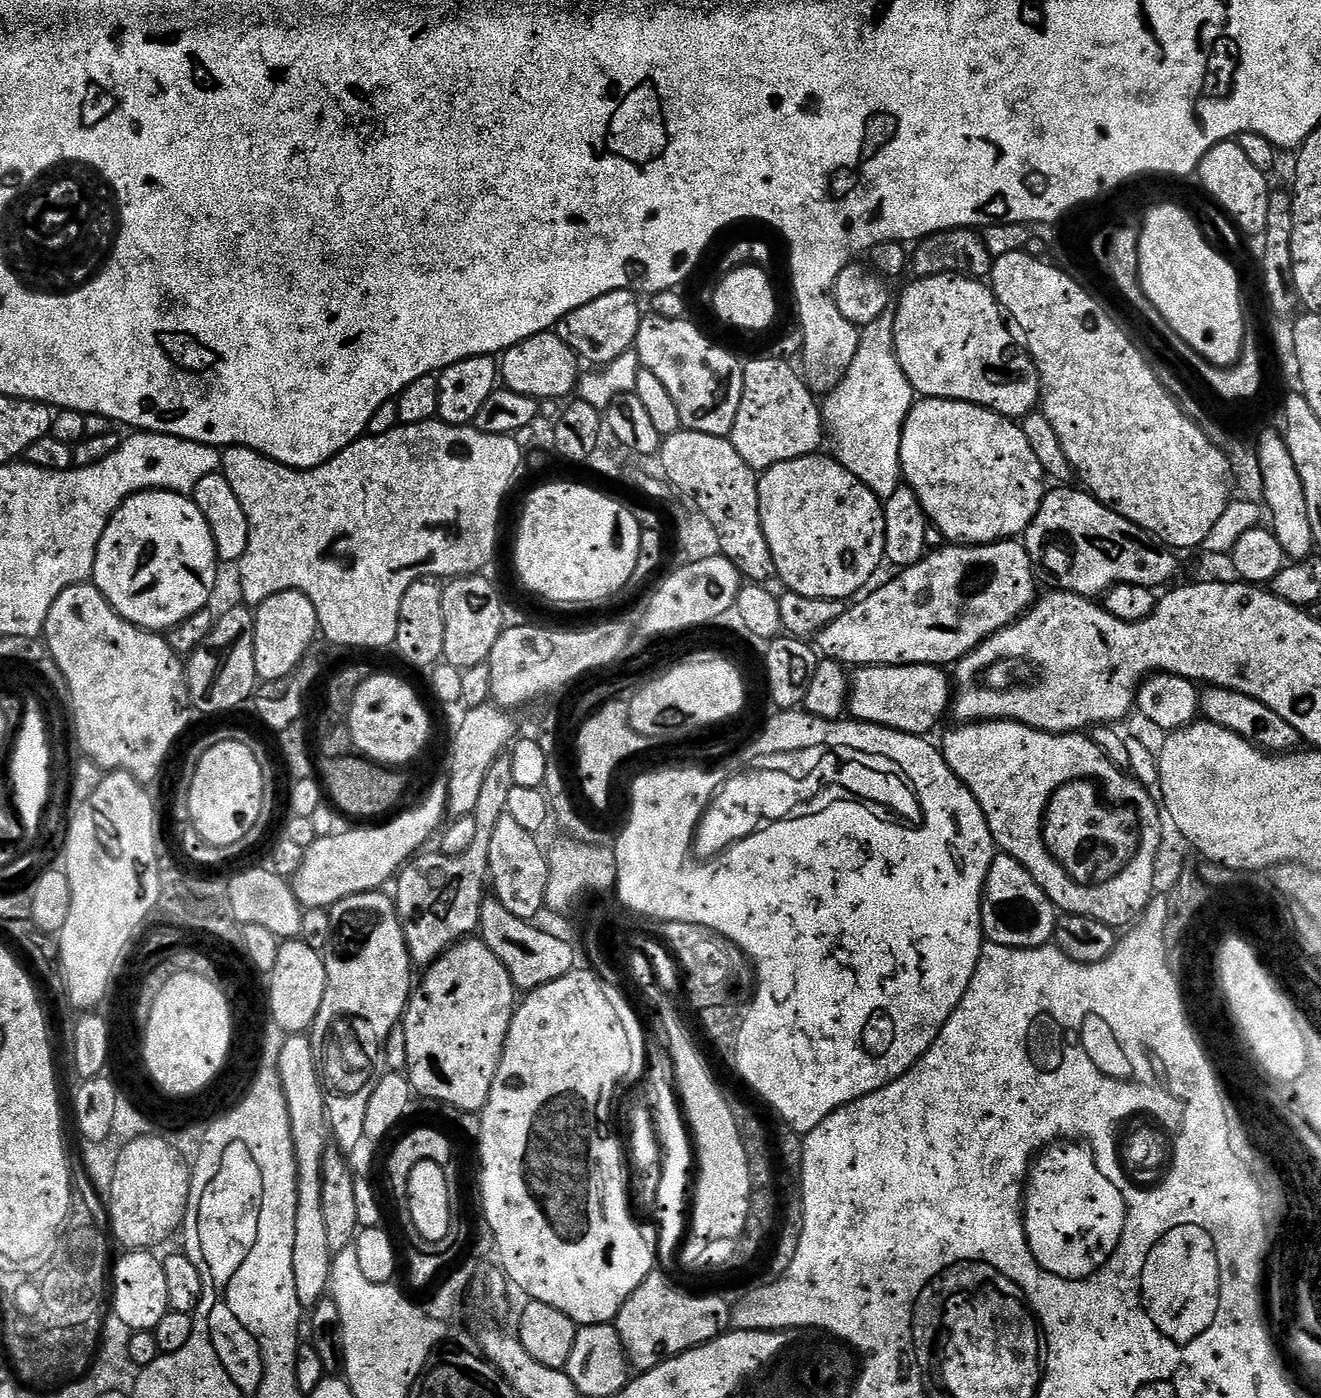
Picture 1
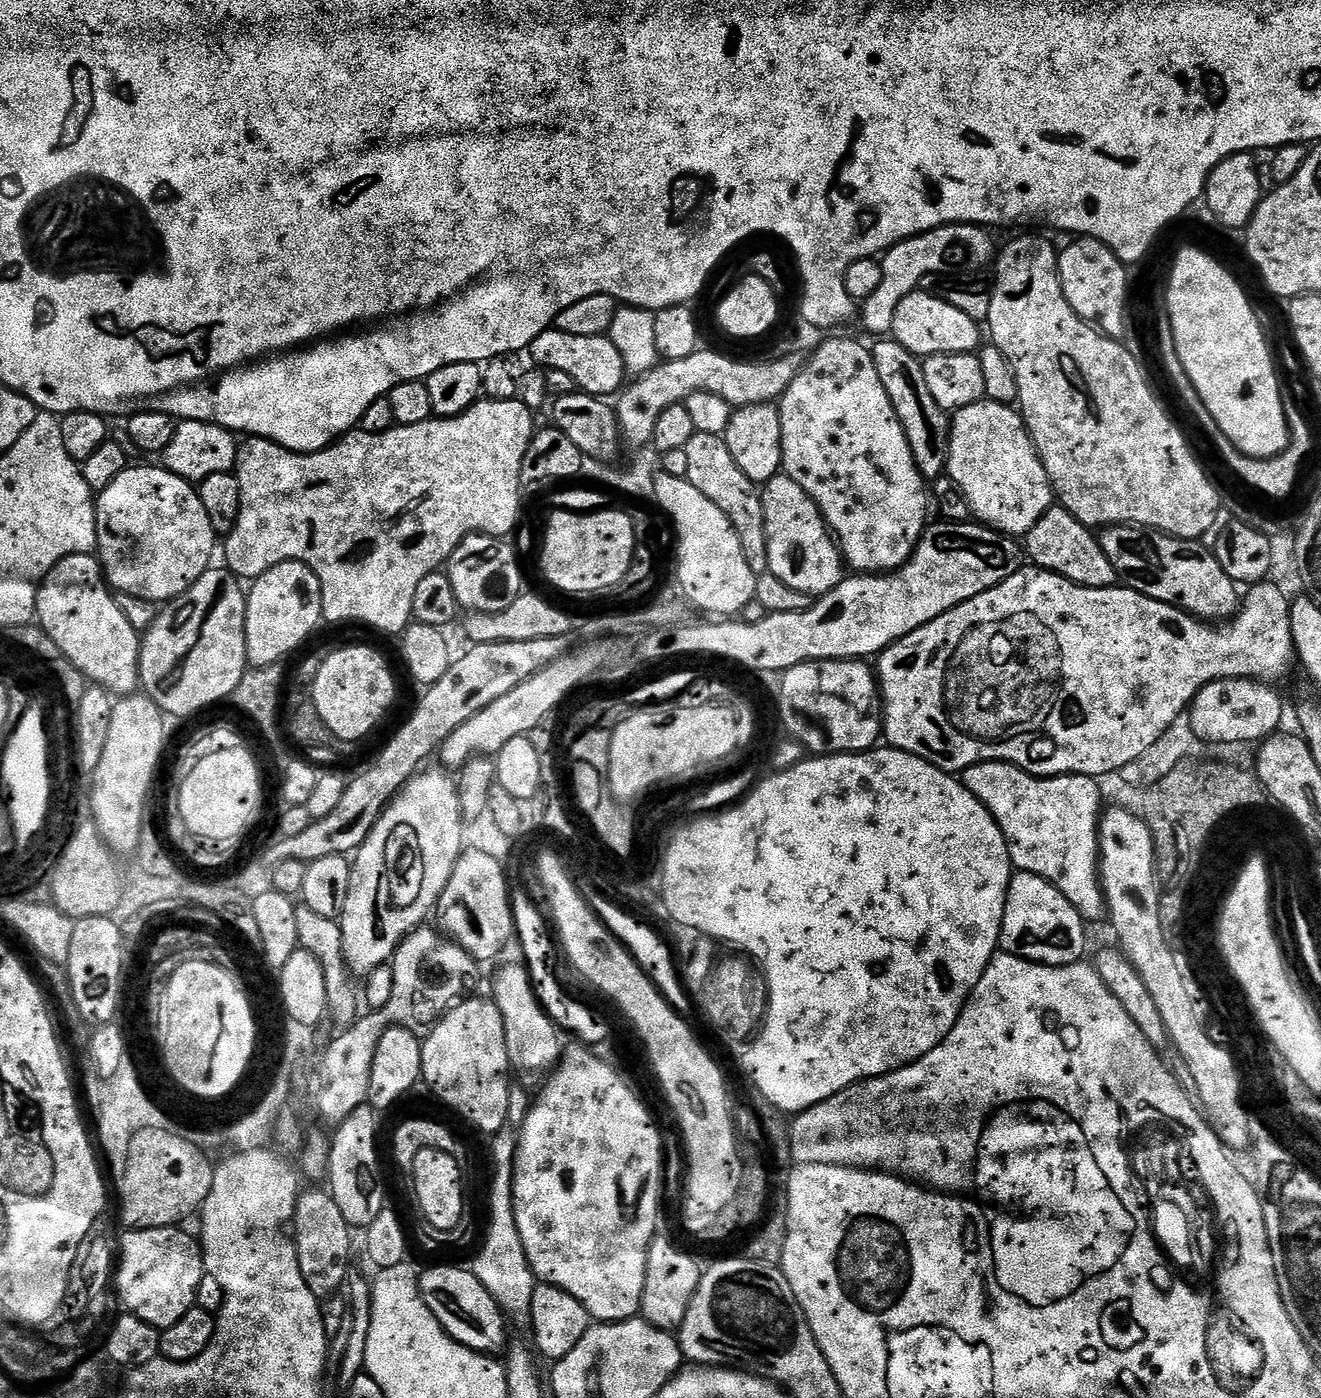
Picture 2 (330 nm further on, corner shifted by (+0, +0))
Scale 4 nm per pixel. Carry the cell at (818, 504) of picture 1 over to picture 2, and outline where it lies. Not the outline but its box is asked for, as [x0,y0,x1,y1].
[760,474,846,598]

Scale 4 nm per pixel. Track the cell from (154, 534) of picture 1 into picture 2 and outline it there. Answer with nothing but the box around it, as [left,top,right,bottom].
[95,466,218,602]

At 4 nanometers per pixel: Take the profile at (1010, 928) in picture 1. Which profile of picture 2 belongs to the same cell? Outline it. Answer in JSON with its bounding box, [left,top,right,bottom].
[999,871,1086,968]

